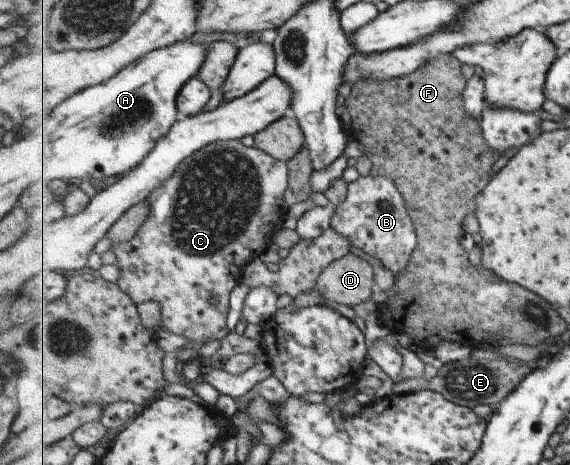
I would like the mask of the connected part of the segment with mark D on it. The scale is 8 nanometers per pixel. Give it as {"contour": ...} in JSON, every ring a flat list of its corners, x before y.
{"contour":[[348,254,341,260,335,261,329,265,319,277,317,281,317,291,327,300,336,301,349,307,364,303,372,297,372,293,376,292,374,279,374,269,368,261,356,257,356,255]]}

